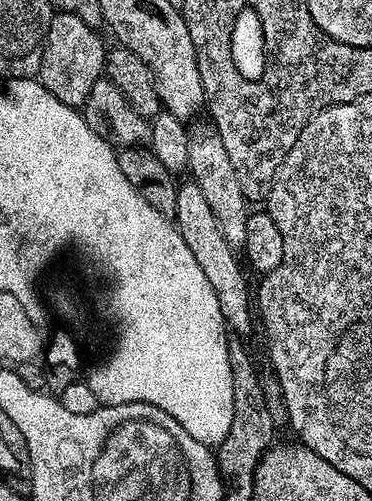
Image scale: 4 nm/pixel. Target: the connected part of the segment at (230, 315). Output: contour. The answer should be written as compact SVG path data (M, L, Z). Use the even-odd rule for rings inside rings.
M194 182L186 183L180 183L175 189L175 229L179 231L181 238L185 238L185 246L189 246L193 258L197 258L197 266L201 266L205 278L209 278L209 286L213 286L213 294L217 294L217 306L221 306L224 324L232 333L247 332L251 328L251 316L253 320L253 296L252 293L251 296L247 293L248 273L236 249L225 242L225 234L221 234L221 226L217 226L213 209L207 205L200 188Z

